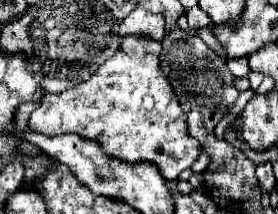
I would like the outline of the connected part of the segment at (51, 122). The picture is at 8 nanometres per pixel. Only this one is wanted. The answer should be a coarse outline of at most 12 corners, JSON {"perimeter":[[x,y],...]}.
{"perimeter":[[127,37],[91,79],[31,113],[175,181],[201,155],[159,71]]}

